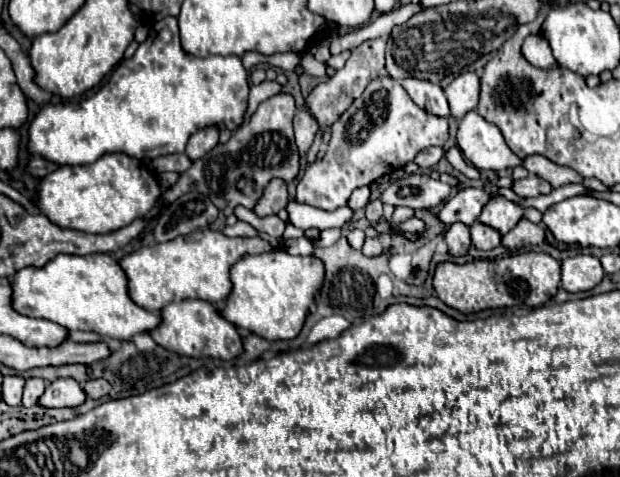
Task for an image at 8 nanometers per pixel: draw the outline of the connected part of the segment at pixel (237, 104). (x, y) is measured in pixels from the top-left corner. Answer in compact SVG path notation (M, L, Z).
M169 16L163 22L153 24L149 38L139 44L133 58L123 60L111 74L111 80L103 84L91 98L79 102L47 104L39 110L29 126L29 150L57 164L89 164L107 152L123 152L133 158L159 158L173 152L183 152L189 136L207 126L219 130L235 130L247 110L249 80L247 70L239 56L207 56L197 58L183 52L179 42L177 18Z

